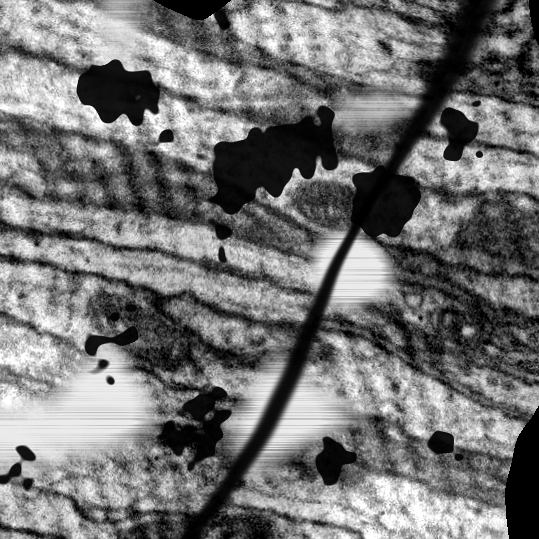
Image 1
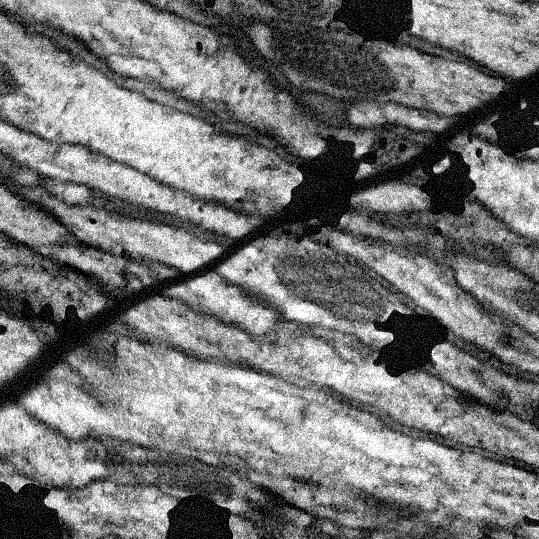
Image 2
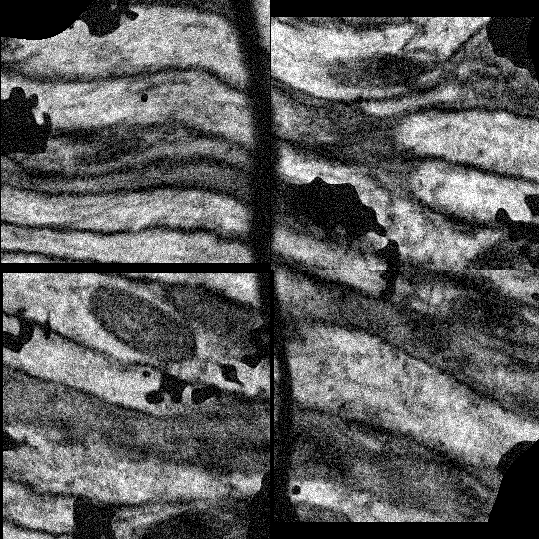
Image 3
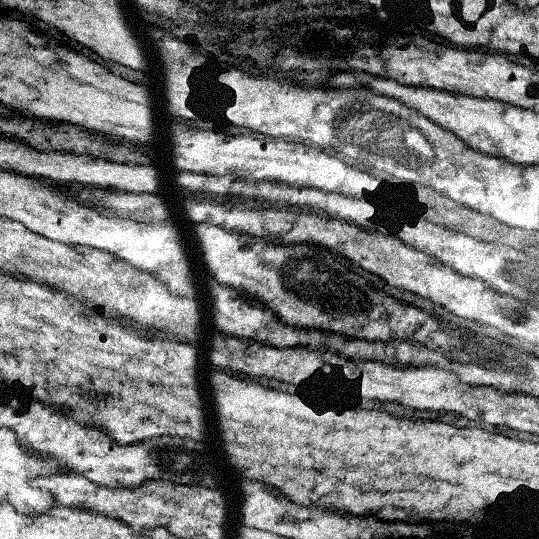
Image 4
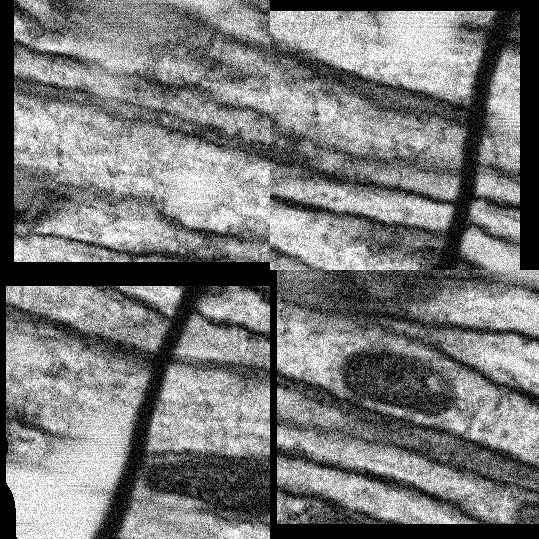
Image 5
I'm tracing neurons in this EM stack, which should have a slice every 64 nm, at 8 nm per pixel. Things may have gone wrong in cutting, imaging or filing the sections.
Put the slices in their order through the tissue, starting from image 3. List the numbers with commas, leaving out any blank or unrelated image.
3, 1, 5, 4, 2

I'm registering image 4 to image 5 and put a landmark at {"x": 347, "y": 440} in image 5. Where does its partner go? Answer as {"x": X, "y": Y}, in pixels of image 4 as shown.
{"x": 331, "y": 187}

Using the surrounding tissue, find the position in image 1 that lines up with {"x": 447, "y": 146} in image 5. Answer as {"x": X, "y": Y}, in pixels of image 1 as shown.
{"x": 123, "y": 191}

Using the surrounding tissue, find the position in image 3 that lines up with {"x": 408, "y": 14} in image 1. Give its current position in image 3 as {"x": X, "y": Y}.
{"x": 357, "y": 25}

